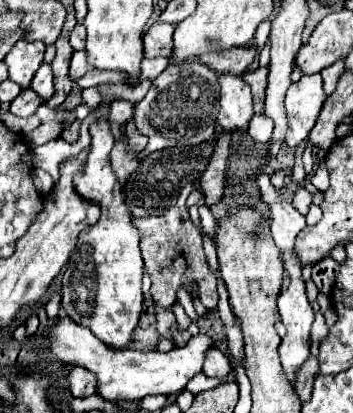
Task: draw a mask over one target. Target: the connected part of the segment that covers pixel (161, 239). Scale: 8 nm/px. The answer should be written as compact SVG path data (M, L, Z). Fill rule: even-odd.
M189 182L181 188L179 200L173 208L167 210L163 216L149 216L149 218L133 218L133 224L137 226L141 234L141 254L145 262L145 272L151 276L151 296L153 300L169 308L177 300L177 288L185 286L191 288L191 282L197 280L199 284L199 298L203 300L205 308L213 310L217 308L217 280L211 274L205 254L203 254L203 238L197 230L197 226L191 222L191 216L187 212L185 200L195 190L195 186Z

